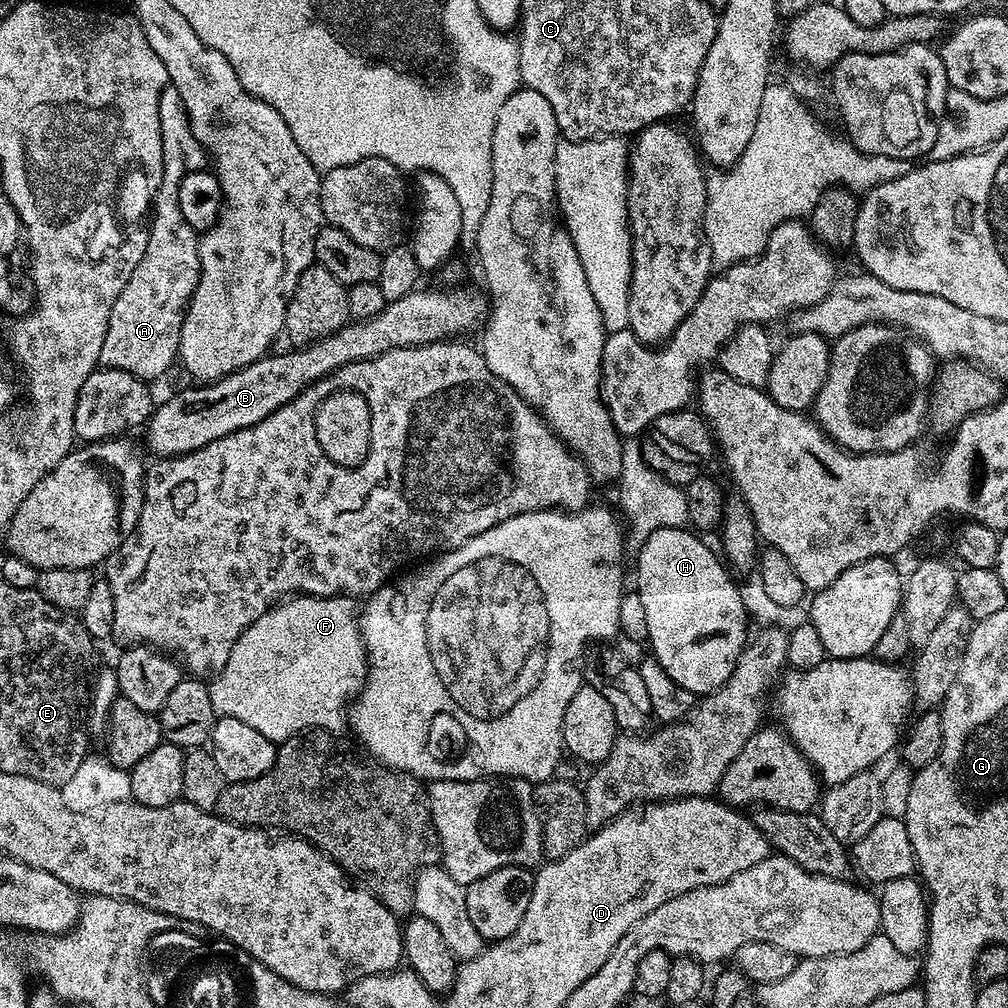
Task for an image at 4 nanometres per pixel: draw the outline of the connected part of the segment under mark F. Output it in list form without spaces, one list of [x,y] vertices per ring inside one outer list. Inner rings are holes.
[[[293,595],[285,599],[274,608],[269,608],[258,622],[250,625],[244,633],[234,642],[234,650],[230,650],[230,658],[226,658],[226,666],[215,676],[210,684],[210,702],[214,702],[214,710],[217,717],[236,716],[242,722],[247,722],[251,728],[258,730],[258,734],[266,734],[273,742],[283,742],[292,736],[299,736],[309,730],[323,730],[333,734],[339,733],[339,728],[345,727],[348,710],[356,695],[360,693],[360,687],[368,679],[368,654],[364,651],[364,639],[360,636],[358,623],[358,608],[349,597],[346,596],[306,596]]]

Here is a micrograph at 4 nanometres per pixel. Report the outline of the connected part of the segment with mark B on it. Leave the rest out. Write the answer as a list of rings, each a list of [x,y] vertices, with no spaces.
[[[444,286],[441,292],[436,288],[413,290],[397,300],[387,301],[384,309],[365,320],[352,320],[334,334],[317,340],[315,344],[293,347],[293,352],[280,352],[263,356],[253,364],[247,364],[237,372],[226,374],[221,380],[201,383],[196,388],[184,388],[173,394],[169,400],[155,405],[148,418],[147,451],[153,452],[153,457],[167,458],[169,456],[185,456],[188,452],[198,450],[218,438],[226,438],[226,434],[234,434],[238,430],[246,430],[258,422],[262,422],[270,414],[274,414],[282,406],[286,406],[300,392],[306,391],[314,384],[319,384],[325,376],[331,376],[342,366],[354,364],[358,360],[369,360],[391,348],[417,348],[420,344],[439,344],[460,338],[463,332],[472,332],[481,327],[488,319],[490,300],[479,287]]]

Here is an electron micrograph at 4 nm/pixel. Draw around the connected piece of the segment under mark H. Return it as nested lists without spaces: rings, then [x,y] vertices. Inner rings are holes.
[[[687,527],[682,528],[663,528],[662,530],[654,530],[654,534],[650,534],[650,538],[646,538],[646,542],[641,544],[636,556],[636,584],[640,597],[642,598],[642,607],[646,609],[646,626],[648,627],[647,643],[652,644],[651,655],[662,666],[662,670],[666,670],[666,674],[670,674],[670,678],[674,678],[674,682],[678,682],[678,686],[682,686],[686,690],[690,690],[697,697],[703,698],[709,692],[716,692],[726,682],[726,678],[730,678],[730,674],[734,674],[738,658],[744,652],[744,645],[750,639],[750,621],[746,610],[743,608],[742,598],[740,597],[740,589],[734,579],[733,573],[726,567],[725,561],[721,559],[717,553],[711,552],[703,545],[701,537],[695,531],[689,530]]]

